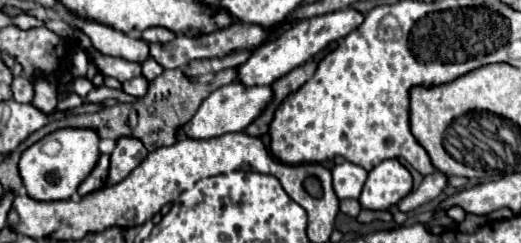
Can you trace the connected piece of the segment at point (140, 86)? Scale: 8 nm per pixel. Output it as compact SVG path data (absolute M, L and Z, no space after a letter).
M140 75L140 77L134 77L130 81L124 81L122 89L132 97L144 97L146 91L148 91L148 81L146 81L144 75Z

